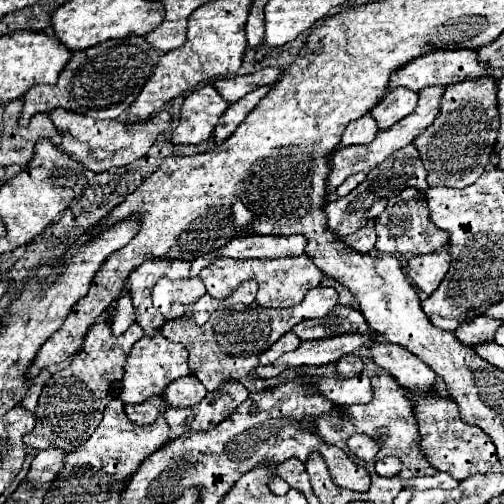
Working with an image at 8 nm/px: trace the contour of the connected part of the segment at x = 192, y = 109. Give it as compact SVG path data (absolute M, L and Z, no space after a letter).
M206 84L184 98L178 126L174 128L172 144L200 144L210 138L220 114L228 108L228 102Z

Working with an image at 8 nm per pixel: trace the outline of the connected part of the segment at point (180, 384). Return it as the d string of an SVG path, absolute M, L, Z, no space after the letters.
M194 374L172 380L164 390L164 400L168 408L190 408L198 404L204 396L206 396L206 388Z

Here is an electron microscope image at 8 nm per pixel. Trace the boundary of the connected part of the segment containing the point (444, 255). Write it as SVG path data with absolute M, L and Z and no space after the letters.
M440 250L434 254L424 254L424 256L412 256L408 260L410 278L426 294L436 290L436 286L448 272L448 266L450 266L450 254L446 250Z

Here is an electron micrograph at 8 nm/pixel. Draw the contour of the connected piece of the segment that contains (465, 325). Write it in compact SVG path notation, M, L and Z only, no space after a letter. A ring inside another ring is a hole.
M476 316L474 320L464 320L458 324L458 328L454 330L454 336L462 342L462 344L480 344L480 342L490 342L496 326L500 326L502 320L492 320L486 316Z

